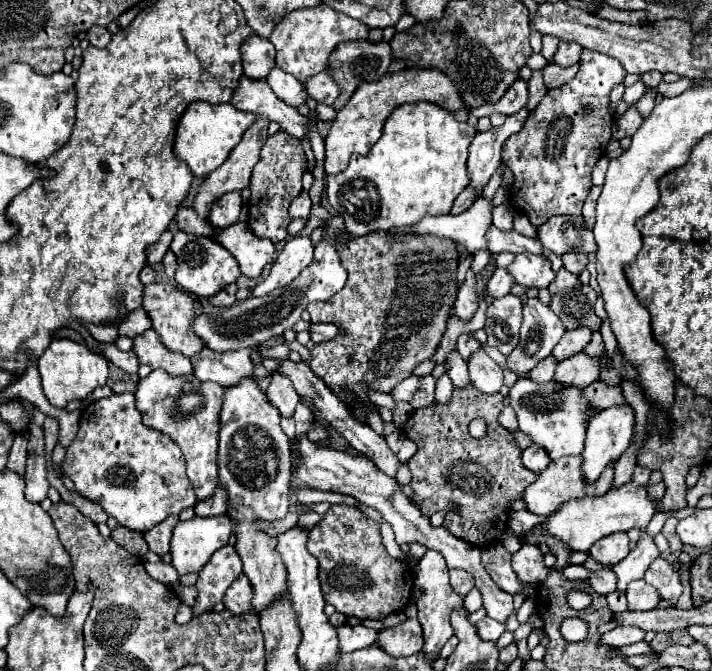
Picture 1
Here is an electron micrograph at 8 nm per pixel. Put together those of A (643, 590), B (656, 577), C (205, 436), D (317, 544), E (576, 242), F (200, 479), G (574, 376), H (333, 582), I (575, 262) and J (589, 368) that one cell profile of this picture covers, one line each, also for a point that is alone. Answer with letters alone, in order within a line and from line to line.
A
B
C F
D H
E
G J
I

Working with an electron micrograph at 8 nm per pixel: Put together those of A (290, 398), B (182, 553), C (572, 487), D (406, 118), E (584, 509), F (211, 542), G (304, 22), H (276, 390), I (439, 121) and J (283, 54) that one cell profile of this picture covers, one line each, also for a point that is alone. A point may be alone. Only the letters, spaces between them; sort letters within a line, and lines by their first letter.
A H
B F
C
D I
E
G J

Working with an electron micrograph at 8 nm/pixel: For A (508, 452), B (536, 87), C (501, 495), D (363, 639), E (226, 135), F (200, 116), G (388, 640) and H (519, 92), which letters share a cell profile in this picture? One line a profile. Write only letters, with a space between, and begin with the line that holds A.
A C
B
D
E F
G
H

